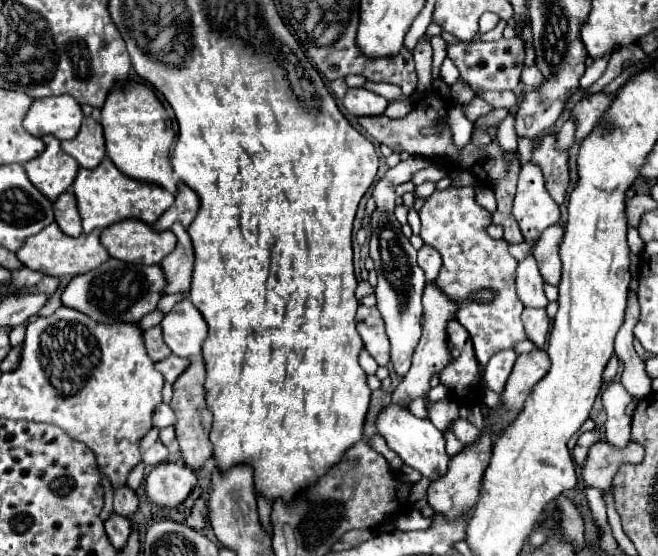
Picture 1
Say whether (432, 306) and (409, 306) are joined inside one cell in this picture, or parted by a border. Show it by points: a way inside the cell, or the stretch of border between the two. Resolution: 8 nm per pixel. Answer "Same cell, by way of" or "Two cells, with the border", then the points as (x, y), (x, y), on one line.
Two cells, with the border (400, 379), (404, 373), (410, 370), (415, 348), (422, 336), (422, 295), (426, 285)

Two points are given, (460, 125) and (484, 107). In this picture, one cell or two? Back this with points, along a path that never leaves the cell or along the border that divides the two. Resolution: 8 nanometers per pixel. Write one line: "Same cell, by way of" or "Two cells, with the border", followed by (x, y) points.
Two cells, with the border (462, 106), (462, 110), (465, 116), (470, 121), (475, 123)

